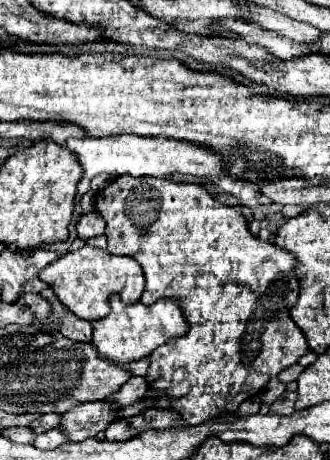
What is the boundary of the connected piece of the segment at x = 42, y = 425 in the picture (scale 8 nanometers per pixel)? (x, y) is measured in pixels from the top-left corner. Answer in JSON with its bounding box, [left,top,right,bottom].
[29,414,61,434]

